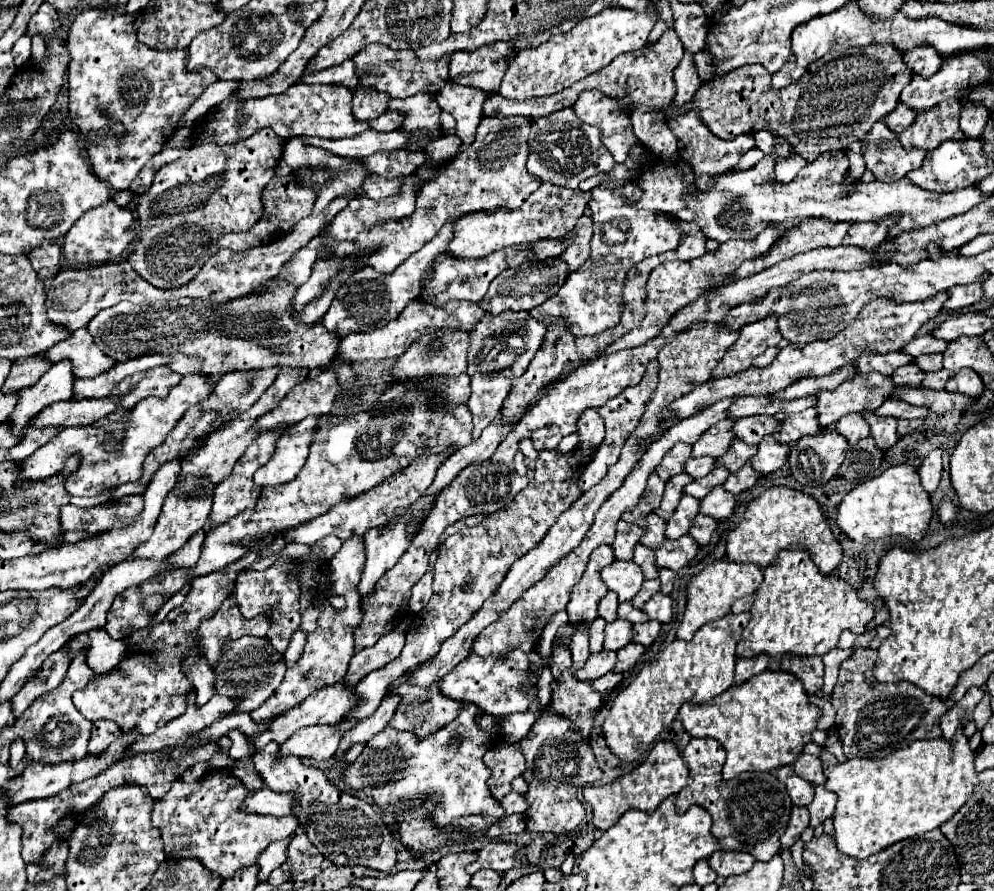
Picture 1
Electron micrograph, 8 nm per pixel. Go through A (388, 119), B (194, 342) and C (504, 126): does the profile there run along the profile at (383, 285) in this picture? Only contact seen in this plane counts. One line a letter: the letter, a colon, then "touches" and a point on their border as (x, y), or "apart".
A: apart
B: touches (330, 330)
C: touches (408, 256)

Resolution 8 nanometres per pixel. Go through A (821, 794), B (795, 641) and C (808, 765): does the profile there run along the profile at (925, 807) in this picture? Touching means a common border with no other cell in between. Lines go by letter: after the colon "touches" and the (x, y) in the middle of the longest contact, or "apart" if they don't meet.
A: touches (833, 794)
B: apart
C: touches (825, 777)

